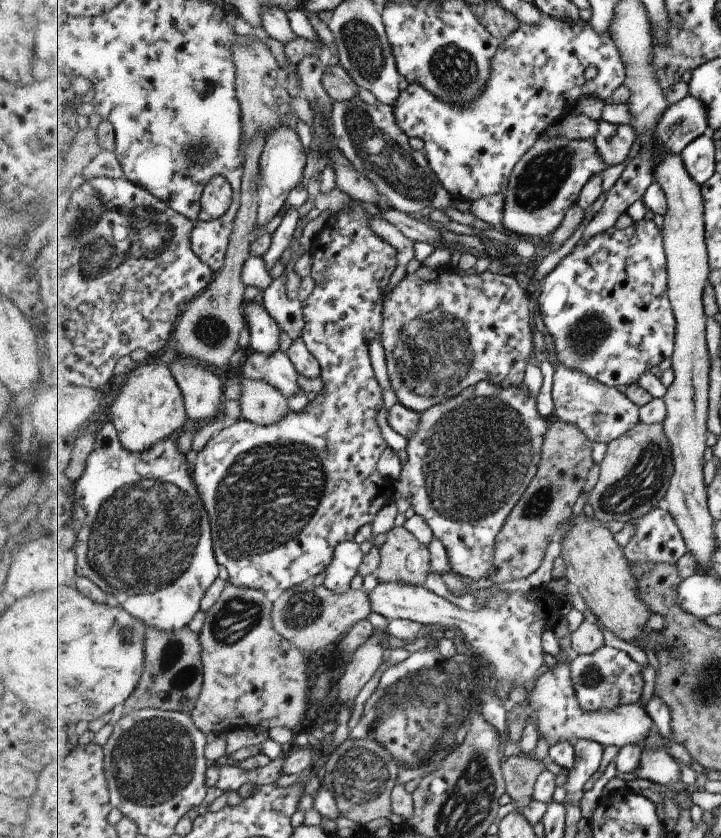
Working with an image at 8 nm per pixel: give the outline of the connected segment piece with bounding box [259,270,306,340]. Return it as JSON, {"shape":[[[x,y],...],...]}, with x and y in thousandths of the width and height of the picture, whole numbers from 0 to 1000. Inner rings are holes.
{"shape":[[[395,322],[391,328],[380,332],[377,339],[361,351],[359,356],[387,385],[390,394],[401,399],[406,406],[420,401],[424,388],[422,362],[401,356],[399,329]]]}

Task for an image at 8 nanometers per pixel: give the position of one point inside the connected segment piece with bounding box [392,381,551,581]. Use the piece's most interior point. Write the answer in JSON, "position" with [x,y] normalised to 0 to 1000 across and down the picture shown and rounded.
{"position":[660,542]}

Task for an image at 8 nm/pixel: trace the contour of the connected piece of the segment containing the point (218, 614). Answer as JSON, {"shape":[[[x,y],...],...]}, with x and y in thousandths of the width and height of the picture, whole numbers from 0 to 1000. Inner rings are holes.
{"shape":[[[316,692],[313,700],[311,702],[307,714],[301,717],[301,721],[286,730],[286,743],[282,752],[277,754],[277,765],[280,768],[280,791],[283,815],[273,837],[270,845],[266,847],[265,853],[269,856],[270,864],[275,865],[282,874],[287,876],[315,876],[320,871],[329,871],[329,869],[356,869],[362,866],[369,872],[374,872],[379,868],[393,868],[394,870],[402,870],[408,875],[412,866],[417,866],[423,862],[423,854],[429,850],[429,842],[431,842],[431,835],[429,835],[429,790],[423,785],[423,779],[417,778],[412,772],[405,770],[402,765],[393,761],[383,752],[379,745],[380,720],[368,711],[366,704],[333,700],[323,697],[320,692]]]}

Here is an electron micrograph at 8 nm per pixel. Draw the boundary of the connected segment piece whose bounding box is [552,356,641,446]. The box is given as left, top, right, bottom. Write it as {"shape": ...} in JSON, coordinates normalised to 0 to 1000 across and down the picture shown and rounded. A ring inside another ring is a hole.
{"shape":[[[774,425],[770,439],[766,468],[771,487],[770,499],[802,506],[829,532],[845,530],[888,506],[888,486],[868,471],[864,463],[842,461],[806,443],[791,440],[774,430]]]}

